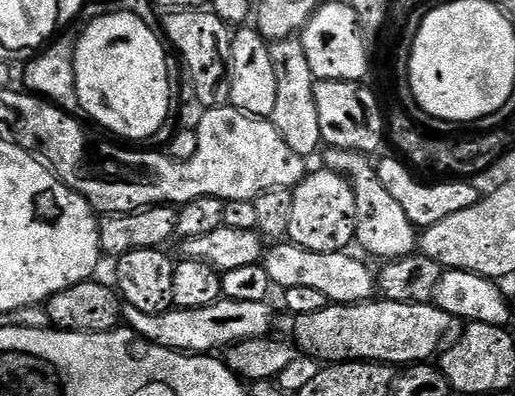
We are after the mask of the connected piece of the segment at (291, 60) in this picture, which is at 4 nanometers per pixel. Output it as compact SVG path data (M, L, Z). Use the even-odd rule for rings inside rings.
M296 36L286 41L274 41L270 44L271 64L275 67L276 98L272 123L275 131L283 135L283 143L295 151L295 155L309 159L323 142L319 135L319 114L315 112L315 83L317 78L311 71L311 63L307 63L307 51L303 51L303 43Z

